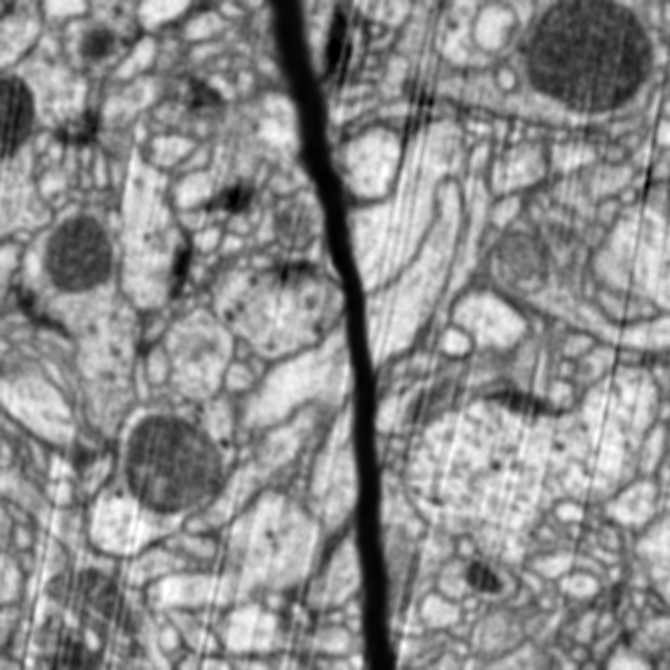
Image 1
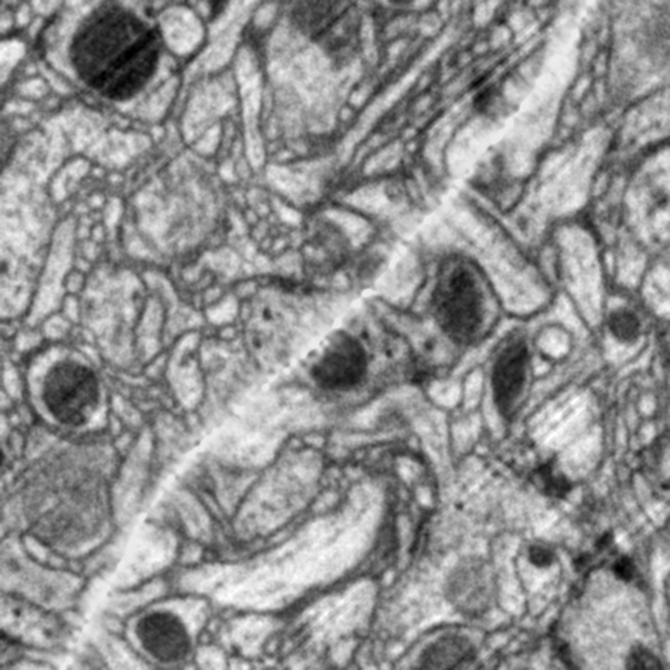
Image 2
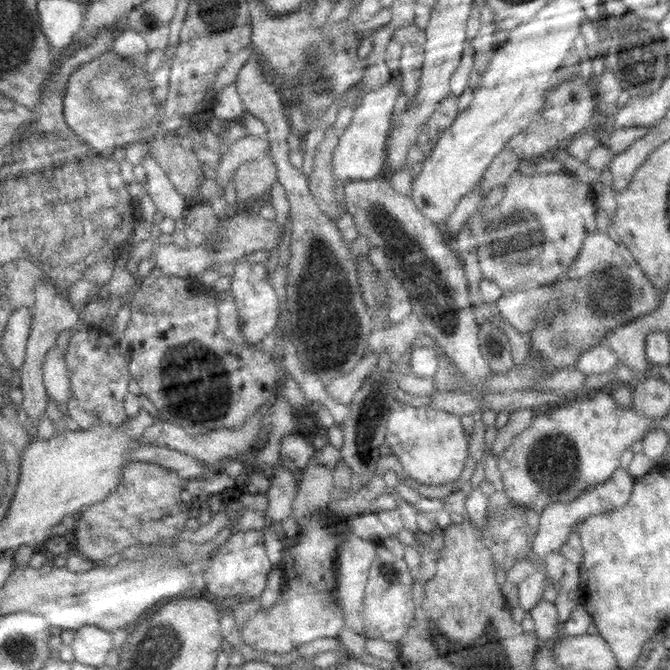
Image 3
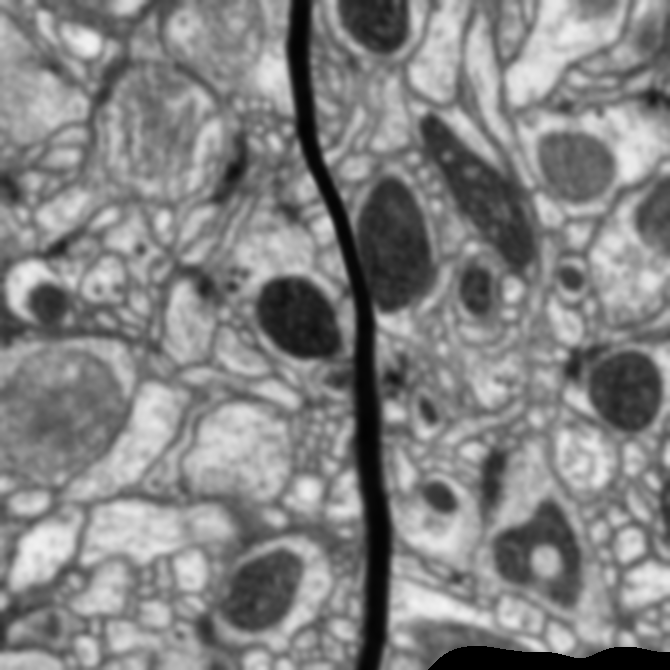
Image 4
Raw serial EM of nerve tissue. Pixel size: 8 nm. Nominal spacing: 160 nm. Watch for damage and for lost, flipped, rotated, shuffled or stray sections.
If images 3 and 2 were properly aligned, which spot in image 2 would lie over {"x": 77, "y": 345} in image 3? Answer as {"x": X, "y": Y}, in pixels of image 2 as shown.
{"x": 199, "y": 353}

